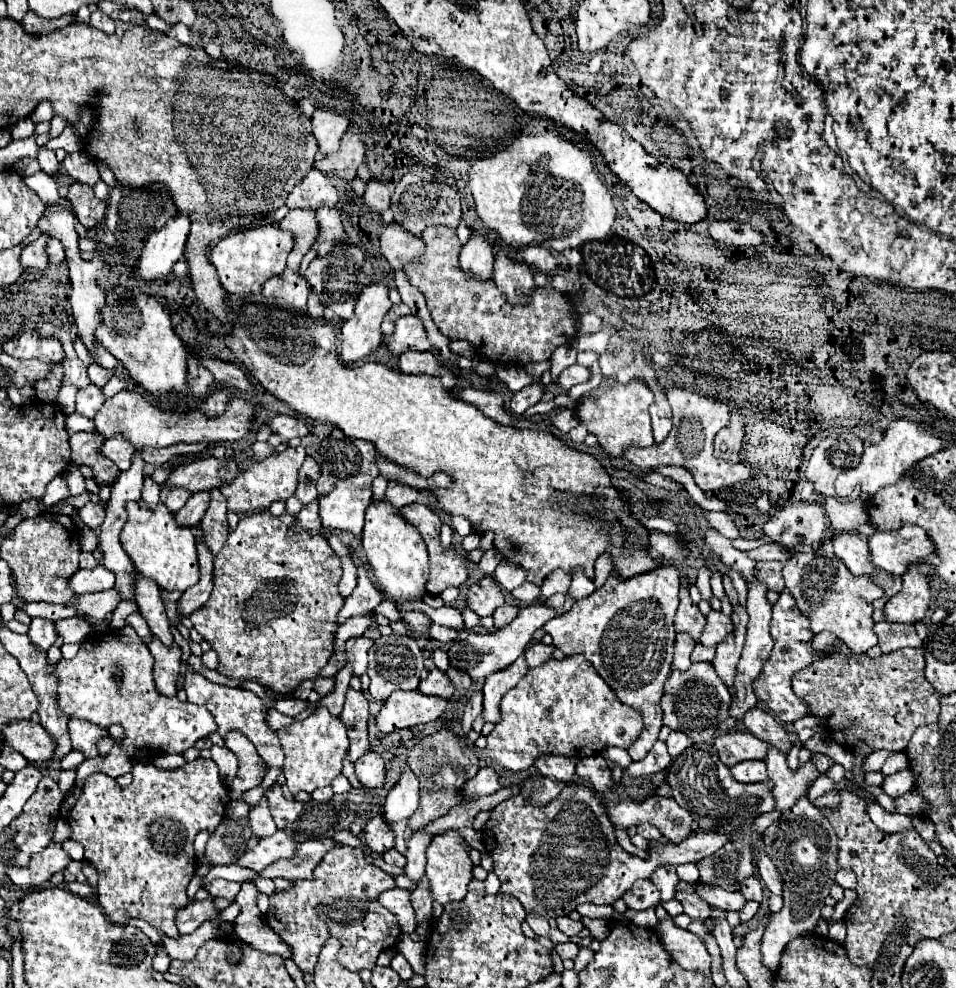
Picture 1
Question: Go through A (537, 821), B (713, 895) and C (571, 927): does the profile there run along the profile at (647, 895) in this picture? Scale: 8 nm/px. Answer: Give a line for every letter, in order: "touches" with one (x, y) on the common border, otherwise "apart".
A: touches (633, 884)
B: apart
C: apart

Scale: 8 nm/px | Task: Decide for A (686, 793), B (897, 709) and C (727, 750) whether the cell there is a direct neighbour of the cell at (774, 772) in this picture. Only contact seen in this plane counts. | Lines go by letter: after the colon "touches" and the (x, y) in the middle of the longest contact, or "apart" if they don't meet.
A: touches (772, 793)
B: apart
C: touches (767, 751)

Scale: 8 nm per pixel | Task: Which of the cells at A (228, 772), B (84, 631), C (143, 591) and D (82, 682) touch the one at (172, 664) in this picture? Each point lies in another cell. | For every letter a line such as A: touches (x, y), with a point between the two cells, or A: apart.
A: apart
B: apart
C: touches (163, 643)
D: touches (152, 675)

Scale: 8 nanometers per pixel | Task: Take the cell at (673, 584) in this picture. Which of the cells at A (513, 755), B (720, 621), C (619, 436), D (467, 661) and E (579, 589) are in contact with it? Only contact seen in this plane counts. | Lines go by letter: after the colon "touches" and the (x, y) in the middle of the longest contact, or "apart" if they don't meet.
A: touches (614, 692)
B: apart
C: apart
D: touches (547, 621)
E: touches (585, 596)

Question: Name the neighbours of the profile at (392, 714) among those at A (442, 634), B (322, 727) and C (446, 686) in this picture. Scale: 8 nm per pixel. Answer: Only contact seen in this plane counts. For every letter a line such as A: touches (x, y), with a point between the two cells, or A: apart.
A: apart
B: apart
C: touches (431, 695)

